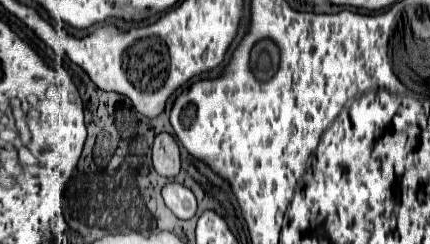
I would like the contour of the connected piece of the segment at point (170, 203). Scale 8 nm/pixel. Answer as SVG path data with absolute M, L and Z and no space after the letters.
M171 182L163 188L163 200L167 204L167 208L181 220L189 220L195 216L197 212L197 200L193 196L193 192L189 188L185 188L183 184Z

